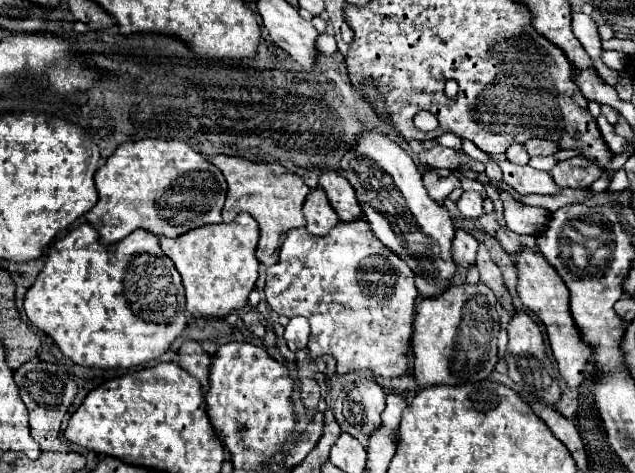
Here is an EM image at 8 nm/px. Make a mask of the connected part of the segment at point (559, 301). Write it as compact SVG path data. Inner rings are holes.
M523 247L515 257L515 265L517 265L517 273L519 273L517 293L519 293L521 303L543 321L543 325L547 329L551 351L553 351L553 355L557 359L559 373L565 379L565 383L569 387L579 387L583 383L583 379L585 379L583 371L585 371L585 365L589 363L591 351L589 351L587 343L581 341L579 331L577 331L575 323L573 323L571 313L569 313L569 289L565 287L563 279L547 263L547 259L543 259L543 255L537 249Z

